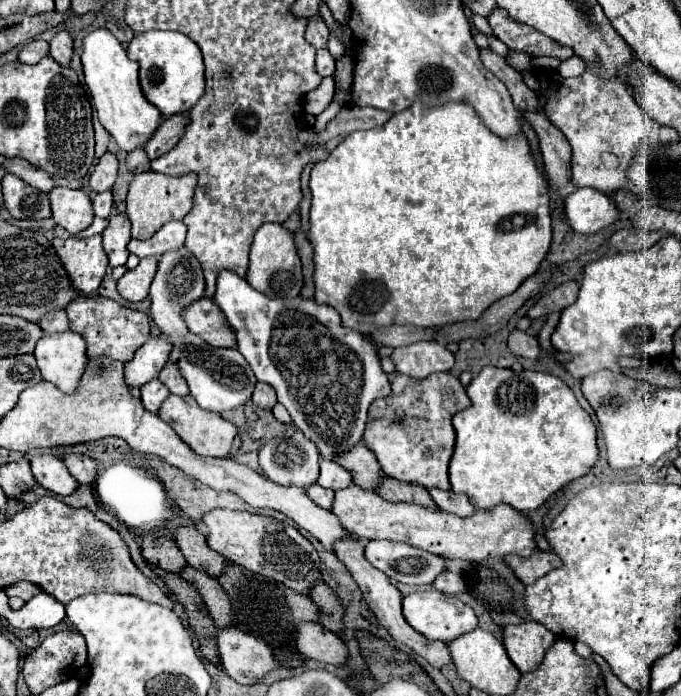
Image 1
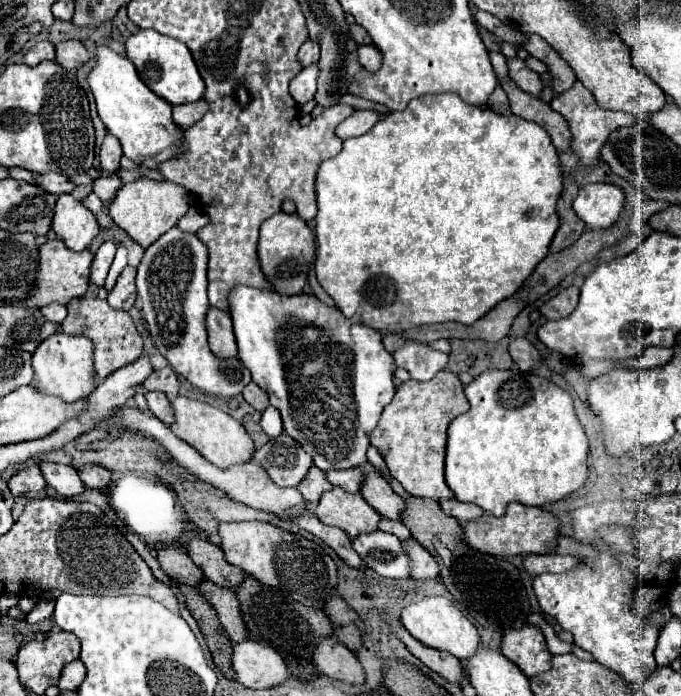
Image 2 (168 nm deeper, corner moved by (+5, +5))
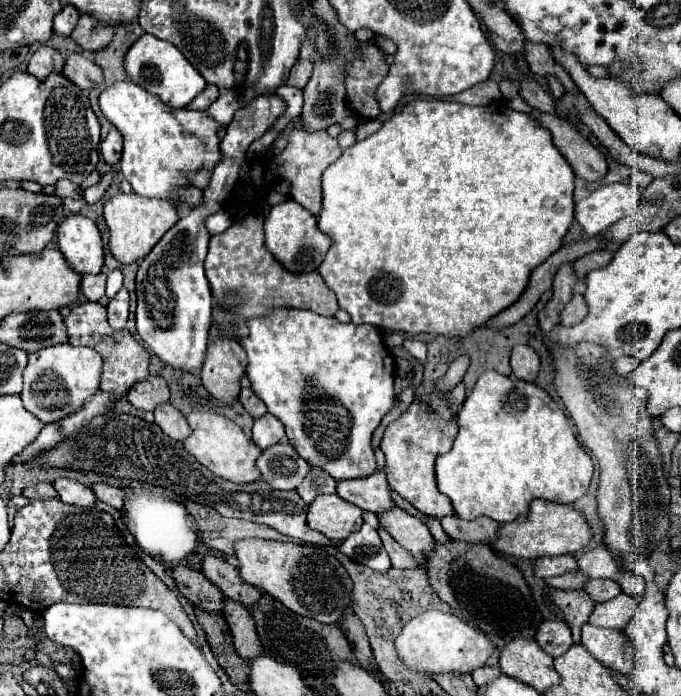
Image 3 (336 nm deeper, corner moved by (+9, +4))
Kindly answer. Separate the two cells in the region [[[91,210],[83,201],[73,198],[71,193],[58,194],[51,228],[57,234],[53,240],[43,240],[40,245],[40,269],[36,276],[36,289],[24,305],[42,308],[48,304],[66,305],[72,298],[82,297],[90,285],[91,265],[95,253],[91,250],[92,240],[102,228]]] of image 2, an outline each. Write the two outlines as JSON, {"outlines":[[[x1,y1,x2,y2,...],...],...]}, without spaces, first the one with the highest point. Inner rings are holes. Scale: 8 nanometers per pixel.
{"outlines":[[[71,193,58,194,51,228,70,250,79,252,90,248,92,240,102,231,95,217]],[[43,240,40,245,40,269,36,276,36,289,32,297,24,301,24,305,42,308,48,304,58,303,66,305,72,298,82,297,90,285,91,265,95,253,91,248,73,251,61,240]]]}

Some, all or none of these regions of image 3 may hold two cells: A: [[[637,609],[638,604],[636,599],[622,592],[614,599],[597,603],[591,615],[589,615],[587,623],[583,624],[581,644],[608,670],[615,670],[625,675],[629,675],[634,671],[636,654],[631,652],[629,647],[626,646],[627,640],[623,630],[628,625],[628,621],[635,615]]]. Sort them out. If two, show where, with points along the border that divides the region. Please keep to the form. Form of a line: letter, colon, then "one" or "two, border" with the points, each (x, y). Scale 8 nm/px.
A: two, border (587, 623), (606, 628), (616, 628), (622, 631)

